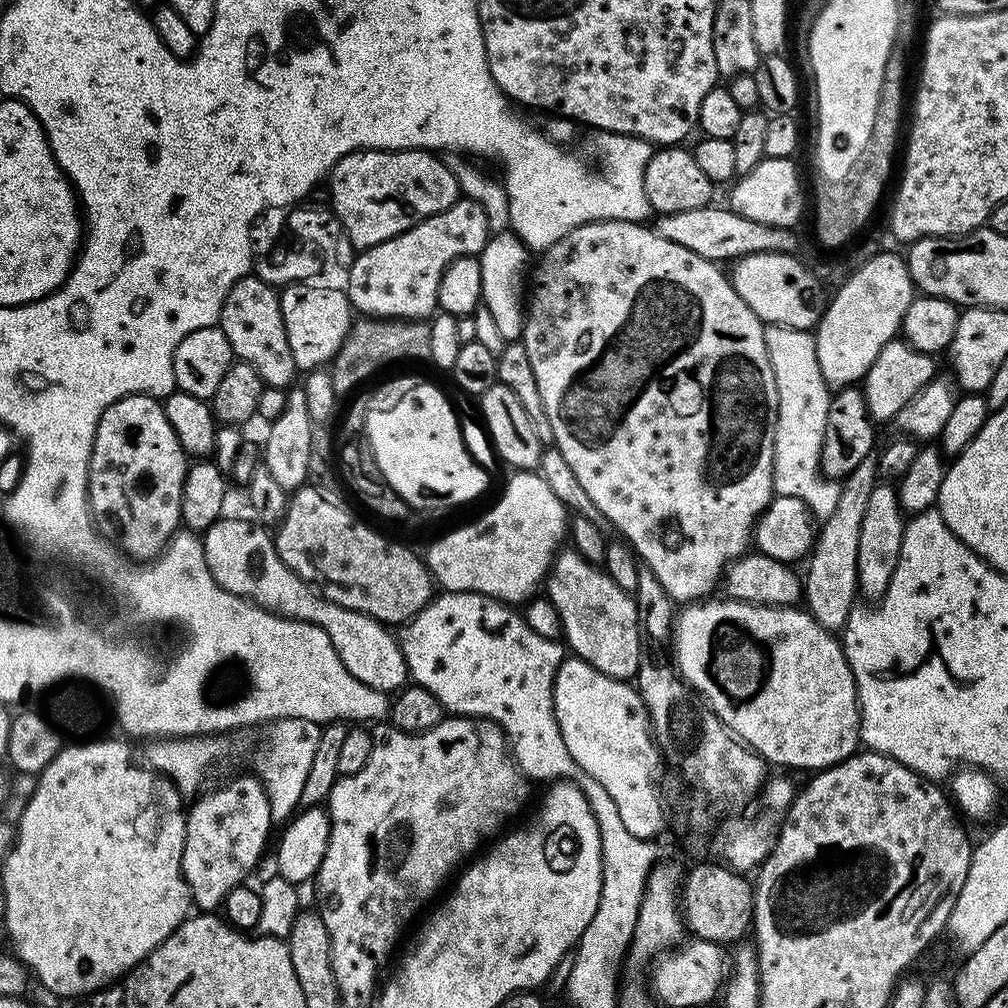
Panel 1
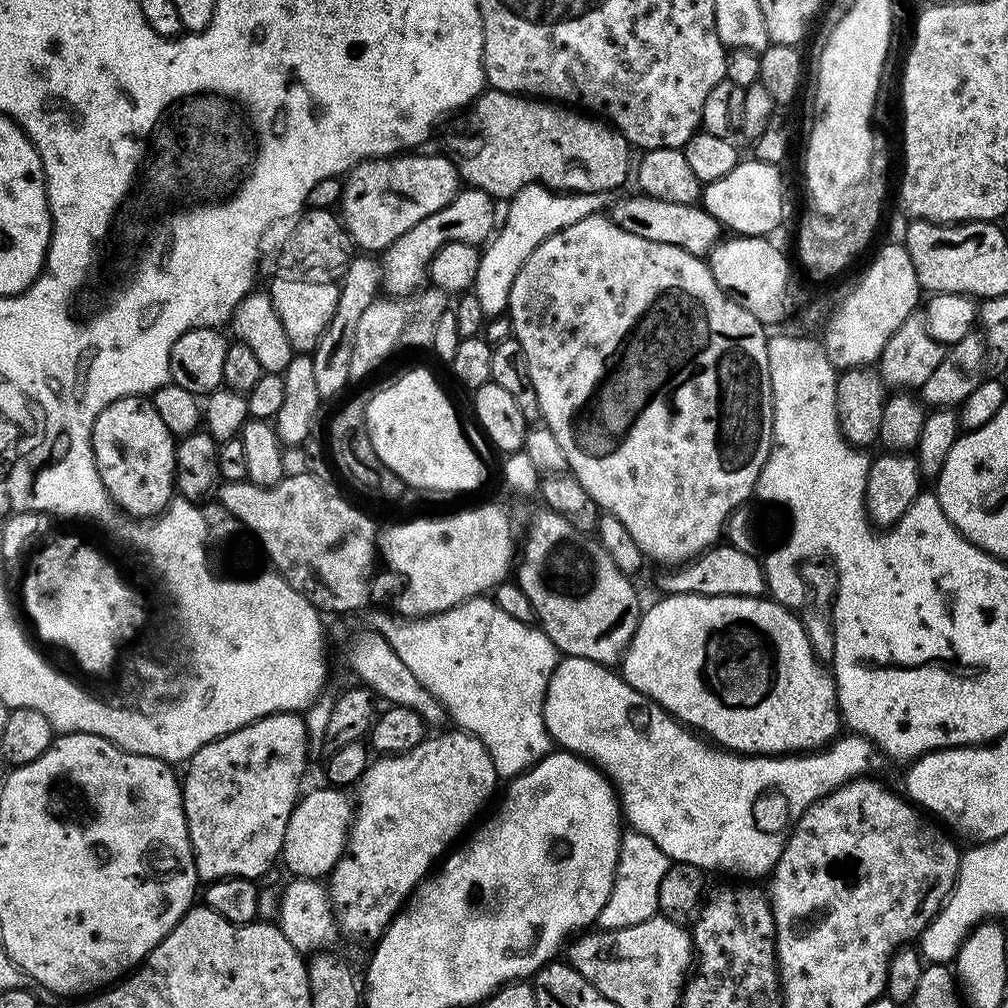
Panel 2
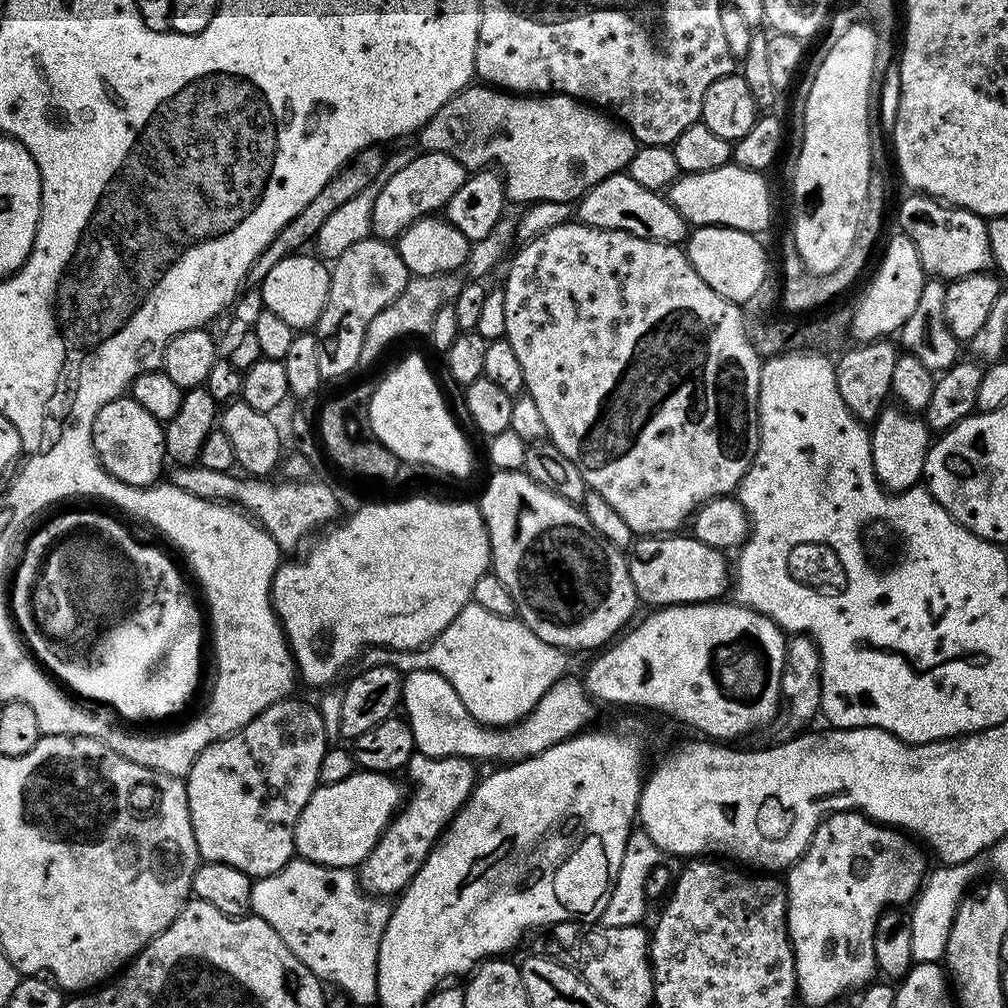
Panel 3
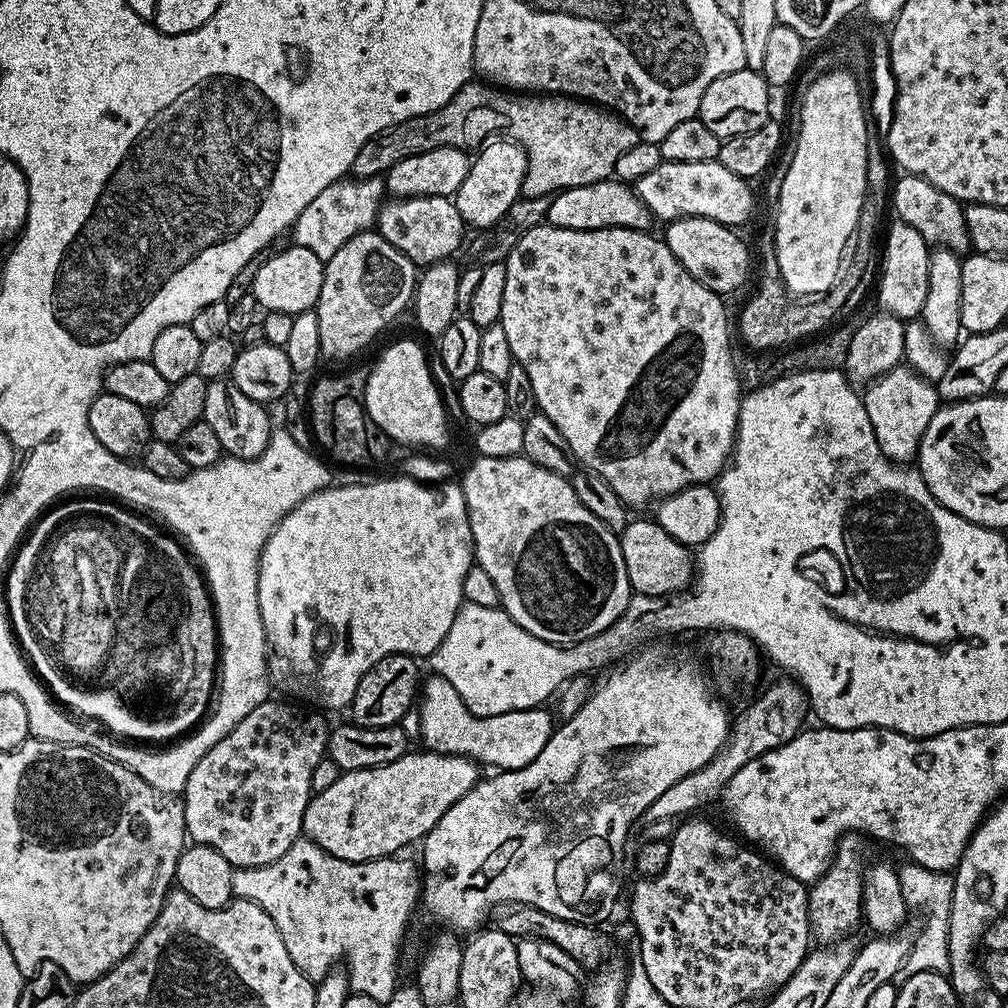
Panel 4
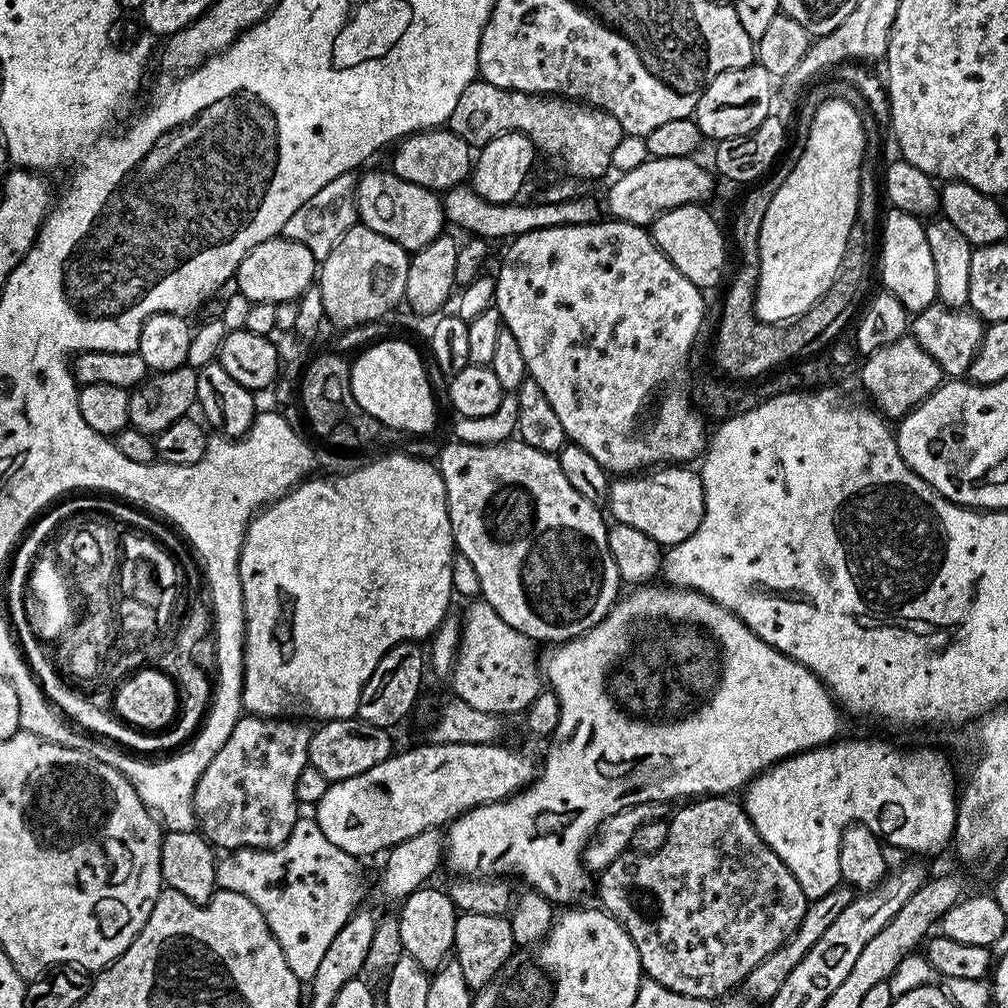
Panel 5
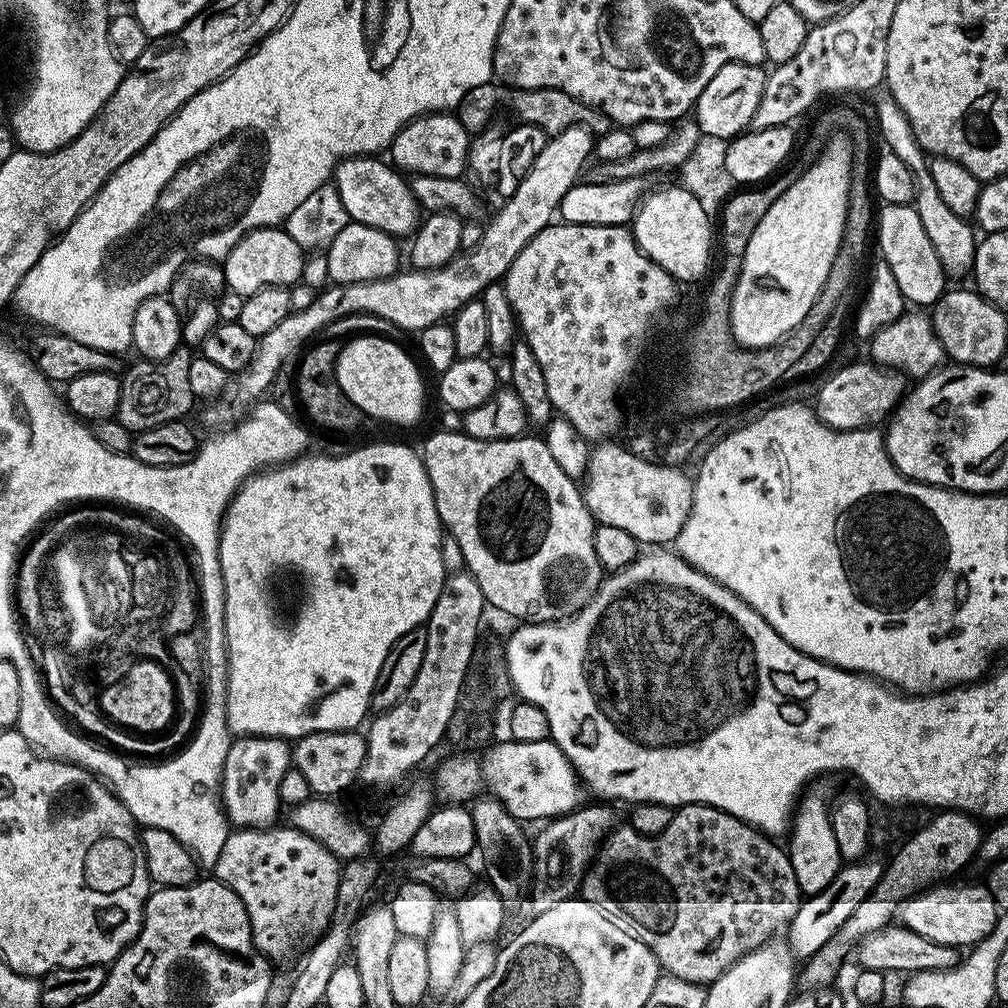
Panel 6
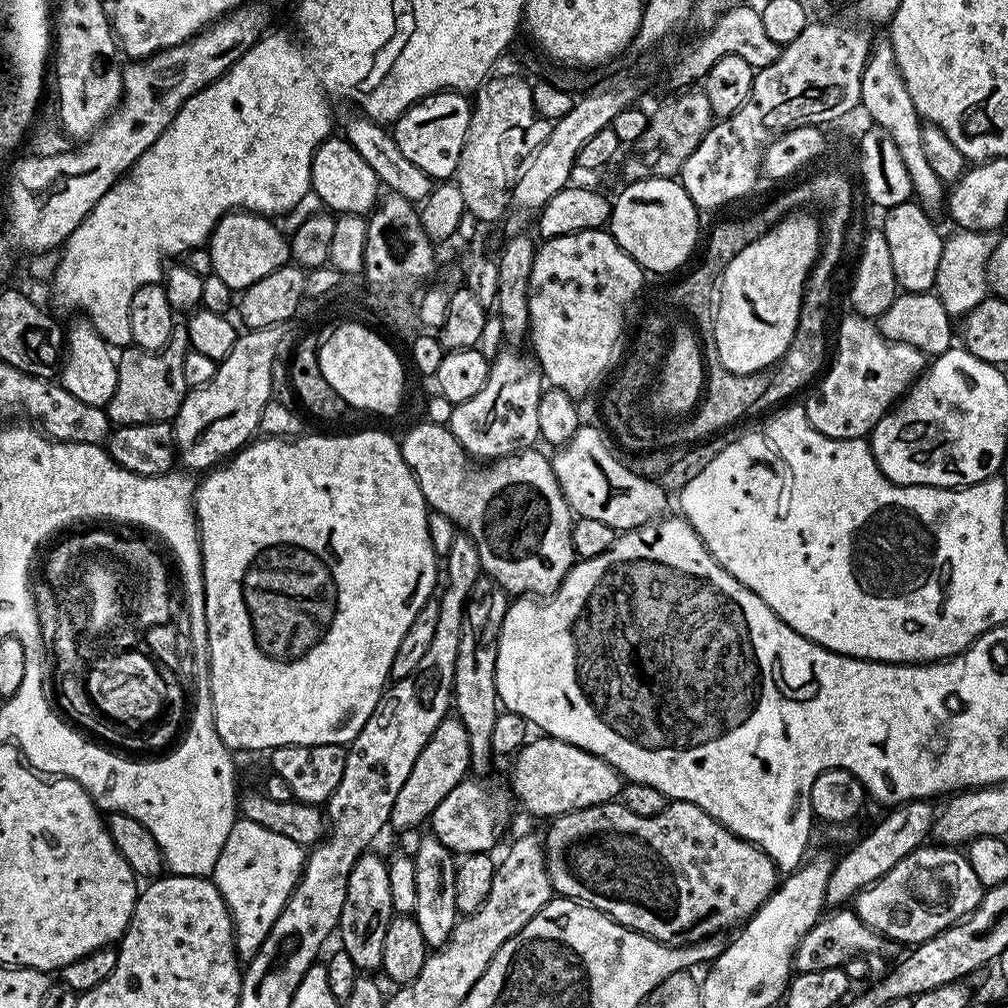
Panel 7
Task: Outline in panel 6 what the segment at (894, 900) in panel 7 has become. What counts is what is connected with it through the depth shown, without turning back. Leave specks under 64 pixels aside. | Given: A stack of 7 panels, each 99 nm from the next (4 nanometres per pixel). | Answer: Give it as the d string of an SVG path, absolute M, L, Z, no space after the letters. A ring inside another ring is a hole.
M940 882L927 890L921 890L906 900L899 901L894 913L895 919L903 927L914 930L914 934L922 934L922 938L930 938L930 942L949 944L955 948L961 946L973 946L986 938L995 928L998 917L998 909L990 890L983 884L948 884L952 882Z

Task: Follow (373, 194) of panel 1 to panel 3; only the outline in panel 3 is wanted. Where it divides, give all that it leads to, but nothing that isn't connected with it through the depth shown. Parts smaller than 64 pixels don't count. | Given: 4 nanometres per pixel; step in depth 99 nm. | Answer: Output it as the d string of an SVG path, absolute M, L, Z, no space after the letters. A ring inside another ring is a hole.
M446 153L417 154L409 164L404 164L392 177L385 179L381 193L373 200L371 231L381 240L395 241L400 233L416 220L439 213L458 194L464 185L466 170Z

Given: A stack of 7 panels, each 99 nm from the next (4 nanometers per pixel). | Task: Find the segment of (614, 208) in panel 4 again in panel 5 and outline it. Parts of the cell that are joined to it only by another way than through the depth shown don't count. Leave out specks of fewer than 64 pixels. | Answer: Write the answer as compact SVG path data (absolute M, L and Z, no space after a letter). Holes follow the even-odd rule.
M467 183L460 184L456 188L449 188L443 193L442 203L444 206L444 219L449 225L456 228L465 228L476 238L485 241L500 240L503 236L515 238L543 228L557 228L560 224L590 224L593 223L596 208L587 198L563 201L558 205L544 205L529 202L528 205L513 202L511 204L491 204L486 202L476 193L475 188Z

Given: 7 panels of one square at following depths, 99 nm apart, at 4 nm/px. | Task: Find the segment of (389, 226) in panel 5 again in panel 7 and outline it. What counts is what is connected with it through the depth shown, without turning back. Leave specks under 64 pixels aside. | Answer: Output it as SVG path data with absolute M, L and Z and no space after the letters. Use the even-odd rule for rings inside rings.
M329 138L316 148L316 154L312 159L312 186L311 191L316 193L321 205L325 209L345 216L364 216L375 209L382 196L382 183L378 174L370 168L370 163L362 158L345 138Z

